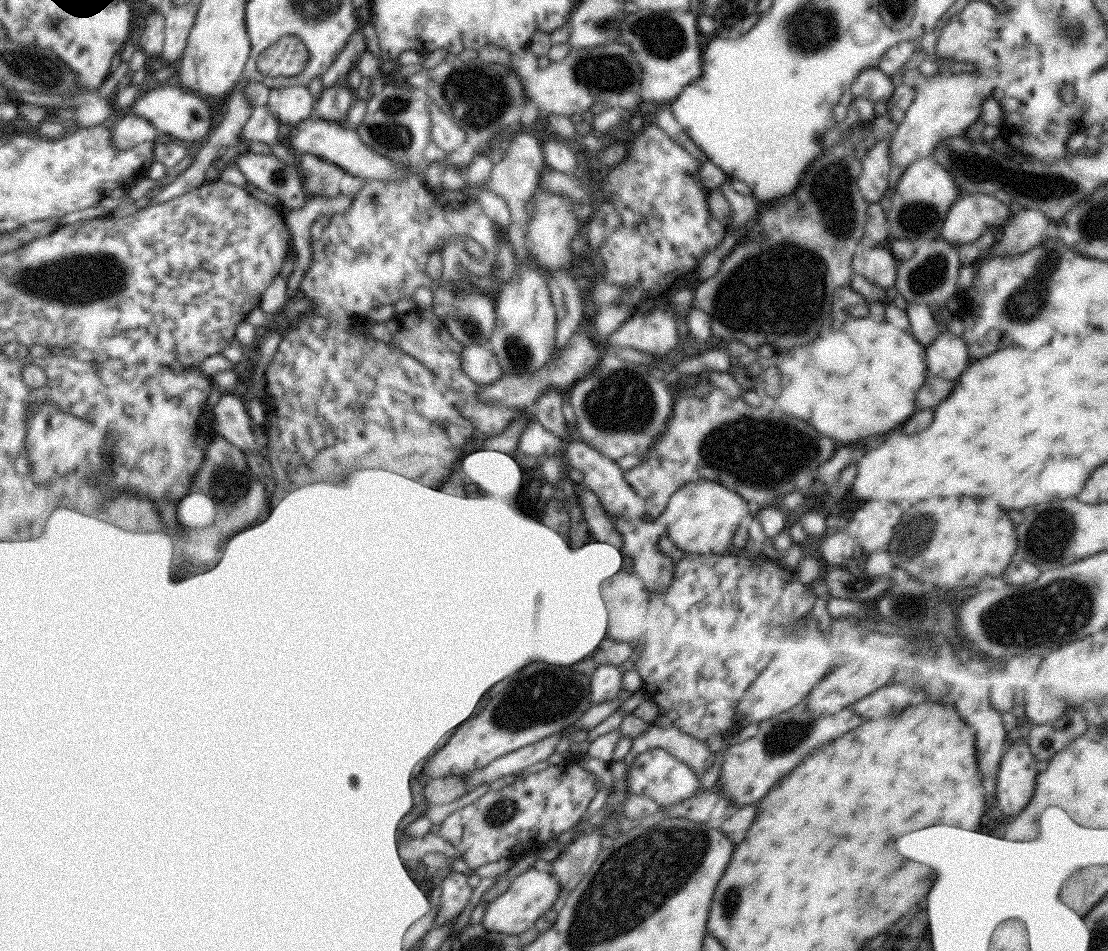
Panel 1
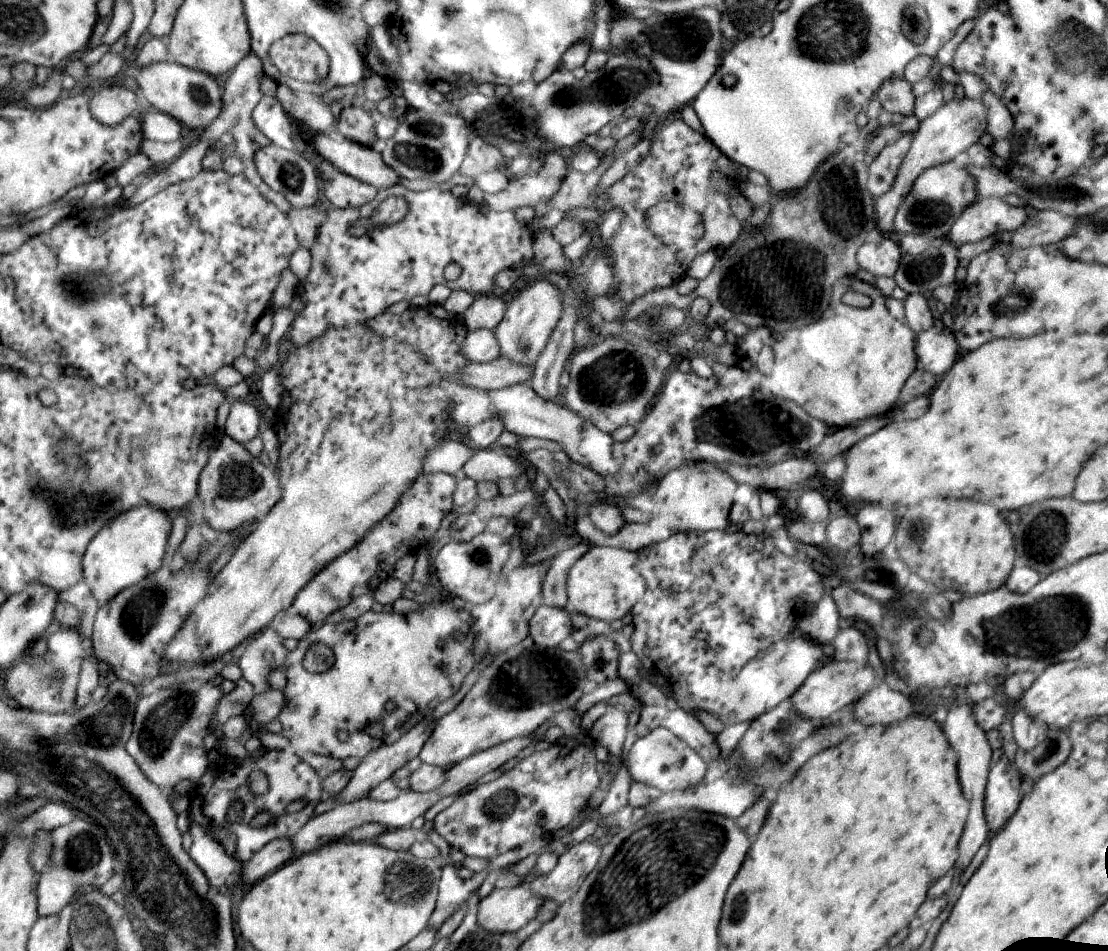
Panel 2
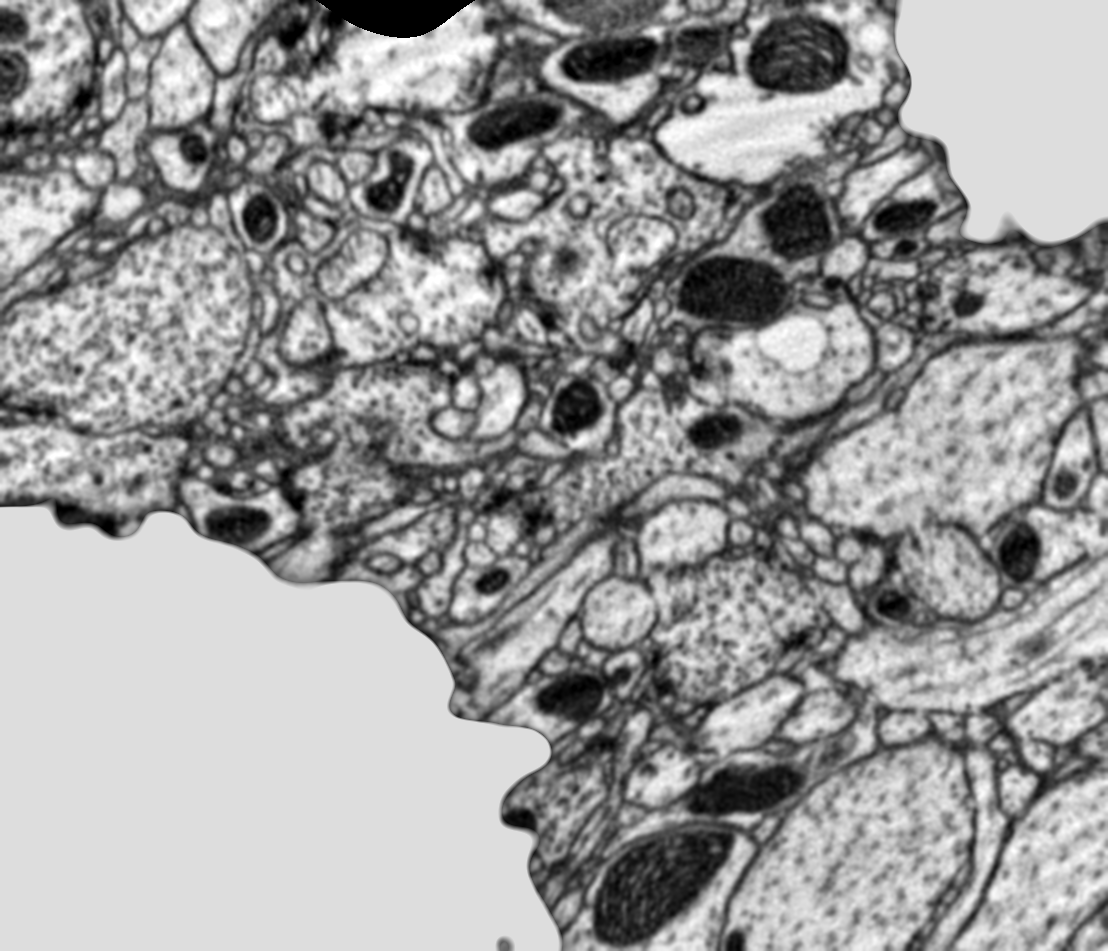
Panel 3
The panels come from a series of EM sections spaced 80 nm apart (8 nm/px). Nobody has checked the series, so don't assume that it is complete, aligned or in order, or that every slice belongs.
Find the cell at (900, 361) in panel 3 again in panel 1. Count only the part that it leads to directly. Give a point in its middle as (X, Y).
(947, 357)

